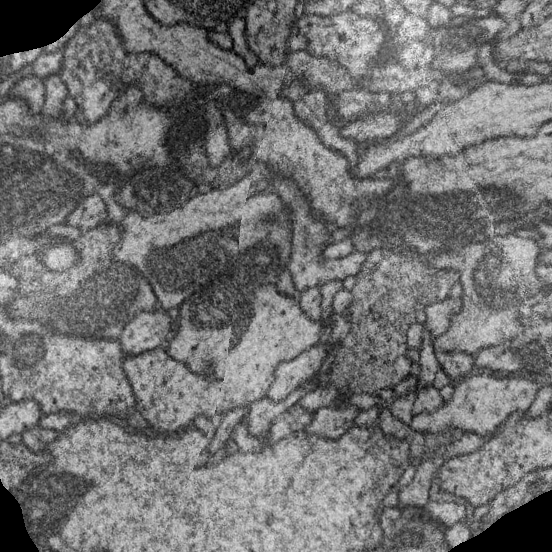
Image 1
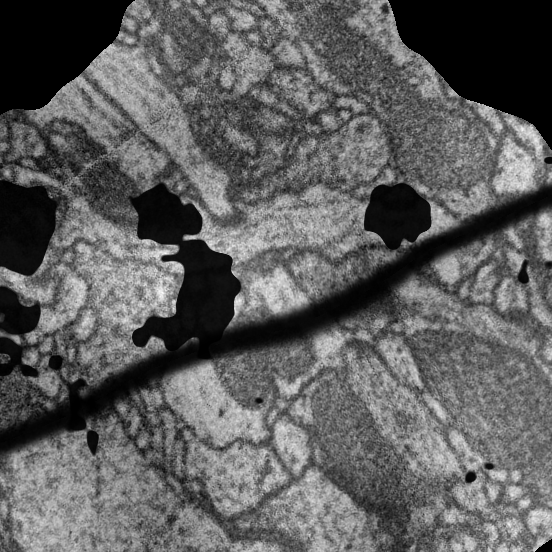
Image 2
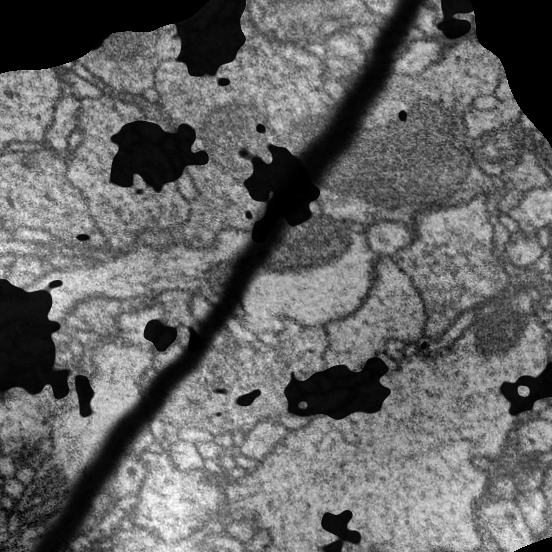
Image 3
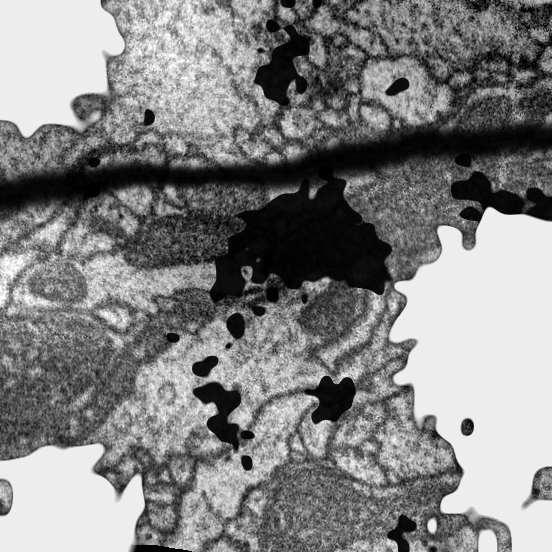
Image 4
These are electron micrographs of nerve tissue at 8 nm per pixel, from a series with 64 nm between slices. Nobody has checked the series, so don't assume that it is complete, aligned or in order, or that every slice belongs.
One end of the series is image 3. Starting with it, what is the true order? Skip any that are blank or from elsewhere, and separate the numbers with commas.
3, 2, 1, 4

